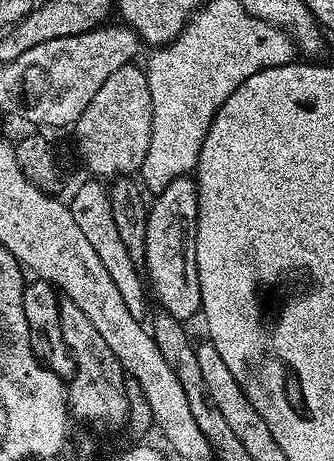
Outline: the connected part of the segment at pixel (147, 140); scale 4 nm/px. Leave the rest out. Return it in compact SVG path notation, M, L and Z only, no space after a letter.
M130 64L119 68L119 72L111 72L75 124L77 146L86 168L93 173L90 175L101 180L136 175L151 144L152 123L151 88L147 88L144 69Z

